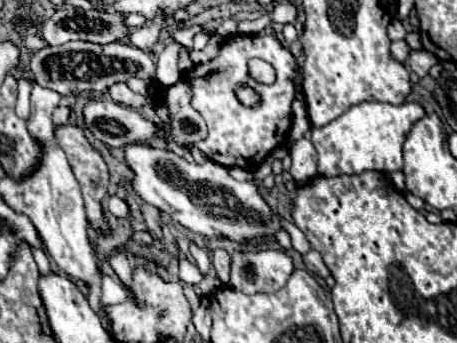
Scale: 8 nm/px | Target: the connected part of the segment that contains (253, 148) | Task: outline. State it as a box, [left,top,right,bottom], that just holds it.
[182,33,294,171]

